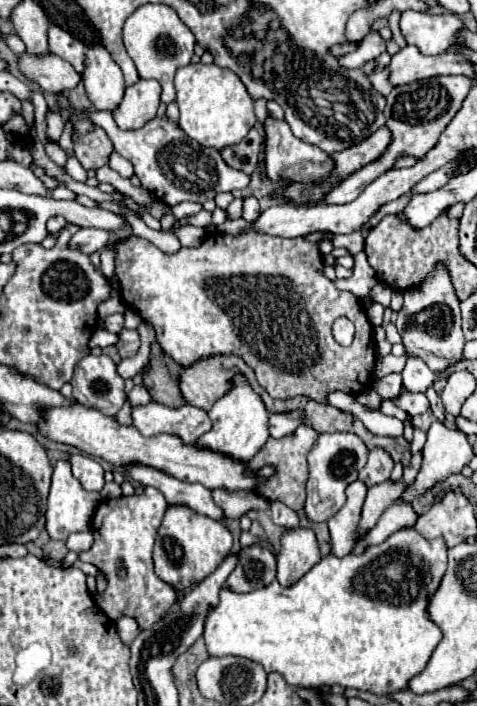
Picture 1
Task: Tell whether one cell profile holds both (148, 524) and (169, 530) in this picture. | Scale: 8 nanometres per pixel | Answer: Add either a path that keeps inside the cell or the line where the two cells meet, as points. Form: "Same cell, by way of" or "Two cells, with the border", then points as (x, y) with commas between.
Two cells, with the border (169, 504), (164, 513), (162, 524), (155, 536), (153, 564), (158, 577), (177, 590)

